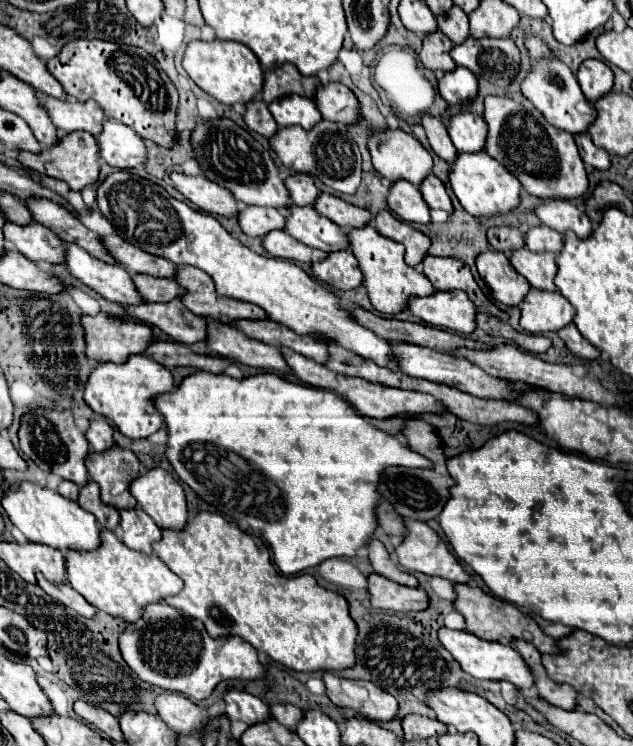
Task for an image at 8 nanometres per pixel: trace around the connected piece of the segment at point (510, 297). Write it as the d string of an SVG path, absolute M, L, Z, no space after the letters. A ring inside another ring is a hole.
M486 251L476 257L480 277L492 289L494 299L504 305L520 305L530 291L530 283L512 267L510 259L500 251Z

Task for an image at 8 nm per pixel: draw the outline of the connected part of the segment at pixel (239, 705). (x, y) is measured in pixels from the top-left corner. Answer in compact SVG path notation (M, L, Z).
M232 689L224 695L224 701L226 701L226 713L230 721L244 721L246 725L270 721L268 705L250 693L240 693Z

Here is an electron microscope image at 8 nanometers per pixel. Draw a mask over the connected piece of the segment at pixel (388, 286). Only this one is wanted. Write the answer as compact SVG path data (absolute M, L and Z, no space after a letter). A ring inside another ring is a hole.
M366 223L364 227L352 227L346 231L348 235L348 249L352 251L352 255L356 255L358 263L360 263L360 271L364 275L364 287L368 291L368 297L374 305L376 311L392 315L398 313L402 309L406 309L406 301L410 295L430 295L434 293L432 283L414 267L408 267L404 263L404 247L396 241L390 239L382 239L382 235L378 231L374 231L374 227L370 223Z

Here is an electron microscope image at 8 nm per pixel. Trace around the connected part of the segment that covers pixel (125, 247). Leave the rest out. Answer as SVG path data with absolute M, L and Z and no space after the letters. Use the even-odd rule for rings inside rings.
M118 235L102 237L102 243L104 243L106 251L116 259L116 263L122 265L124 269L128 269L130 273L148 273L154 277L174 277L174 269L176 269L174 263L170 263L162 257L150 255L150 253L126 243Z

